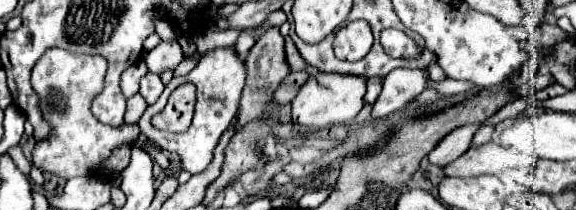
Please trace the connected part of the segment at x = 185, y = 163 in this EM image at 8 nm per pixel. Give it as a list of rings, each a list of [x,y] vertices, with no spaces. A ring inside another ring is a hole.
[[[224,46],[224,48],[214,48],[214,50],[208,50],[206,54],[202,54],[198,66],[186,74],[186,76],[174,76],[170,80],[170,84],[164,88],[162,96],[158,98],[156,104],[148,106],[146,112],[142,114],[142,118],[138,120],[138,126],[140,126],[140,132],[144,136],[148,136],[150,140],[154,140],[162,150],[170,150],[170,152],[176,152],[178,154],[178,168],[180,172],[188,172],[188,174],[200,174],[208,162],[212,160],[212,152],[216,148],[216,142],[220,140],[222,132],[230,126],[232,118],[236,116],[238,112],[238,106],[240,106],[240,94],[242,94],[242,88],[244,88],[244,76],[246,76],[246,66],[242,62],[242,58],[238,56],[238,52],[232,48],[232,46]],[[182,82],[192,82],[196,86],[196,112],[194,112],[194,118],[192,118],[192,124],[186,132],[182,134],[172,134],[172,132],[158,132],[152,124],[150,124],[150,118],[152,114],[160,112],[164,106],[166,106],[166,100],[170,96],[170,92],[174,88],[178,88]]]

